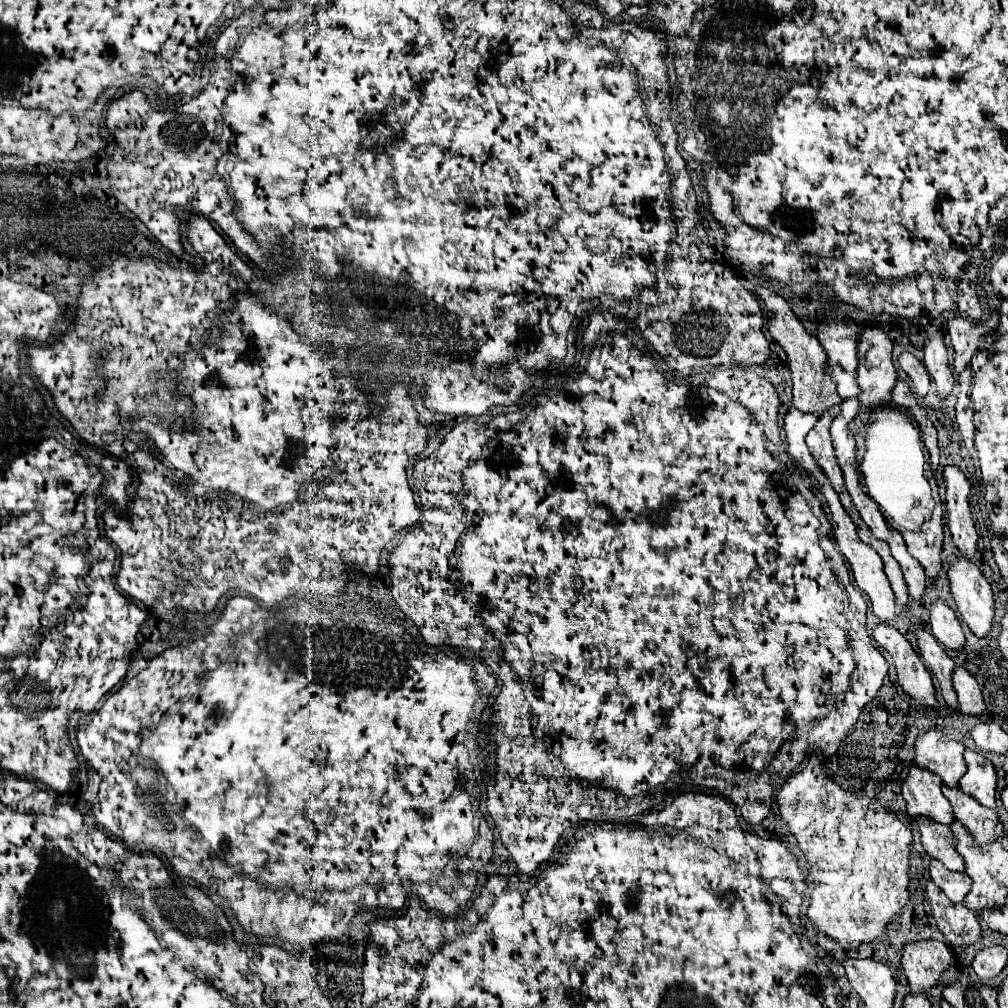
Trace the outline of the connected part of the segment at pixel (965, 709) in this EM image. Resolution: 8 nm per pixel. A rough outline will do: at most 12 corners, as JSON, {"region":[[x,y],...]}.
{"region":[[961,666],[953,672],[959,710],[981,716],[985,702],[977,680]]}

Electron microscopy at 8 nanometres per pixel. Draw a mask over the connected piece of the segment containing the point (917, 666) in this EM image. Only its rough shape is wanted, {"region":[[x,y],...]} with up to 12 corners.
{"region":[[891,626],[873,638],[891,654],[903,692],[933,710],[937,698],[907,638]]}

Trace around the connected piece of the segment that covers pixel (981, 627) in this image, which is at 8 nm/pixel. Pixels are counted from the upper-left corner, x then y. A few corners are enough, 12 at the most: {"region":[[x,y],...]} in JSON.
{"region":[[949,558],[959,618],[977,638],[993,620],[993,592],[981,570]]}

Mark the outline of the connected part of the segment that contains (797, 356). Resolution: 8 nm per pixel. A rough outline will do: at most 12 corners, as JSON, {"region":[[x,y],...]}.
{"region":[[757,286],[787,352],[793,406],[819,416],[843,398],[827,354],[783,296]]}

